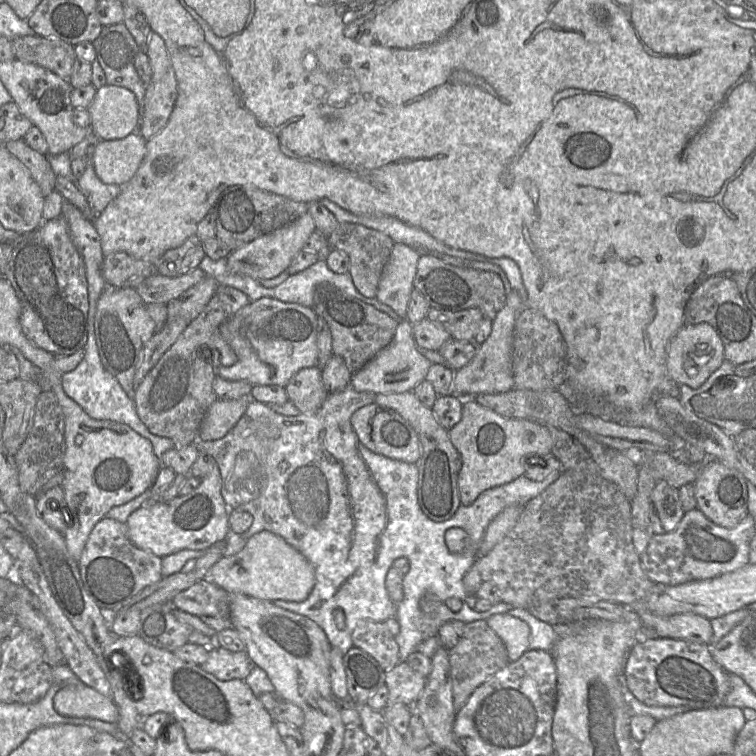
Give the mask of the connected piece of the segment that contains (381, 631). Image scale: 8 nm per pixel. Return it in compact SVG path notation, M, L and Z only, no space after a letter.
M386 621L361 622L352 633L353 646L360 648L374 658L389 671L399 663L399 644L395 634L391 632Z

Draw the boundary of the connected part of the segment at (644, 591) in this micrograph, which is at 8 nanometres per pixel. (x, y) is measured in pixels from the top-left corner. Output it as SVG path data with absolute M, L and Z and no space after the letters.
M563 470L559 478L550 485L544 492L529 501L522 507L521 515L516 525L506 534L506 536L487 554L478 556L475 563L463 577L463 584L466 591L475 595L479 587L485 582L492 582L499 590L502 602L511 605L513 608L535 607L541 603L562 598L574 598L577 600L587 600L589 602L610 601L622 604L635 612L641 622L642 628L650 630L656 637L687 640L702 643L710 646L713 636L711 621L701 615L694 613L675 614L670 616L657 615L651 612L647 606L647 598L653 589L654 584L644 572L640 556L637 554L632 541L632 522L631 522L631 501L621 492L616 484L600 476L583 473L576 470Z

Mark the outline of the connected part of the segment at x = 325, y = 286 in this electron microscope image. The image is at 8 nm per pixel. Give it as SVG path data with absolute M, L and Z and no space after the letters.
M322 282L316 286L313 309L329 326L332 353L341 357L352 373L362 369L392 341L399 325L399 322L388 314L360 299L349 296L328 282Z

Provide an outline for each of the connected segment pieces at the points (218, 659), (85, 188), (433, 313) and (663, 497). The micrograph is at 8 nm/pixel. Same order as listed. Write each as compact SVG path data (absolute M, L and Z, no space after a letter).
M218 645L209 648L209 657L200 666L222 681L245 680L256 667L247 651L232 652Z
M90 160L87 162L84 173L77 180L77 186L86 196L95 215L100 214L118 196L121 187L103 183L96 175Z
M430 308L427 317L440 324L452 338L463 341L473 341L484 315L478 308L461 311L448 311Z
M658 481L651 493L651 501L654 514L664 532L672 532L685 513L678 489L670 486L665 481Z

